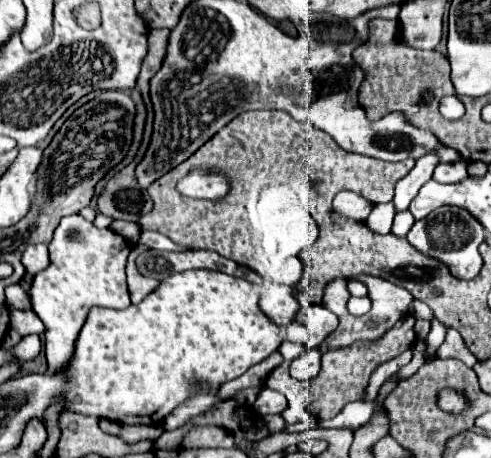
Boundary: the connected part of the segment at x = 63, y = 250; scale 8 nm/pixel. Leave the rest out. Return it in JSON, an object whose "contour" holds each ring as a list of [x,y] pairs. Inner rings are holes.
{"contour":[[[68,215],[60,221],[60,225],[54,231],[54,239],[48,245],[50,251],[50,263],[44,271],[40,271],[34,281],[32,281],[32,289],[30,289],[30,303],[32,303],[32,311],[36,311],[36,315],[42,319],[46,331],[46,361],[48,361],[48,373],[54,375],[62,375],[64,379],[68,373],[68,365],[70,365],[70,357],[74,353],[74,345],[76,345],[76,337],[80,335],[80,329],[86,321],[86,315],[90,311],[90,307],[98,305],[98,307],[112,307],[112,309],[124,309],[130,305],[130,297],[128,297],[128,285],[126,285],[126,259],[130,253],[130,245],[118,237],[116,233],[108,231],[108,229],[96,229],[90,221],[84,221],[80,215]]]}

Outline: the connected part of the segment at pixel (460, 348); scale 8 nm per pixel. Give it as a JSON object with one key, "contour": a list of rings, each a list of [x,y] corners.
{"contour":[[[448,329],[446,341],[440,347],[440,355],[442,355],[442,359],[460,359],[464,365],[474,367],[474,355],[466,349],[466,345],[456,329]]]}

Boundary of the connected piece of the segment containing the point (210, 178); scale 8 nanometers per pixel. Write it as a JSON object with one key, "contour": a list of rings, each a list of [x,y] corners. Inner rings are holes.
{"contour":[[[192,171],[178,183],[178,191],[194,199],[218,199],[220,193],[228,193],[228,179],[208,171]]]}

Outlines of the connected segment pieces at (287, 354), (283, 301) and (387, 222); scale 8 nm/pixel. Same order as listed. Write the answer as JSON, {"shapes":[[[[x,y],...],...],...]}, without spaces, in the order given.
{"shapes":[[[[284,341],[284,345],[280,345],[278,351],[282,353],[282,357],[286,361],[294,361],[294,359],[298,359],[304,353],[304,347],[298,345],[298,343],[294,343],[294,341]]],[[[270,285],[260,295],[260,309],[276,325],[286,325],[298,313],[298,301],[288,285]]],[[[392,203],[386,205],[374,205],[372,213],[366,219],[366,227],[378,235],[388,235],[390,227],[392,227],[392,219],[394,219],[396,211]]]]}

